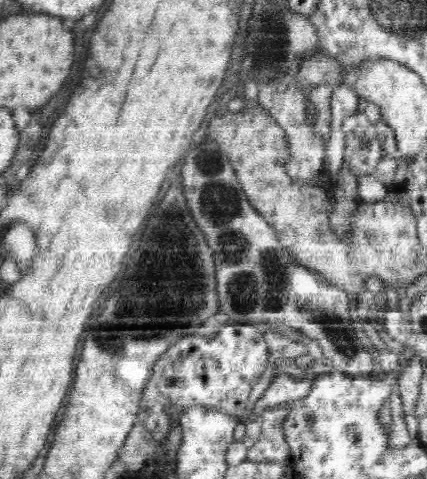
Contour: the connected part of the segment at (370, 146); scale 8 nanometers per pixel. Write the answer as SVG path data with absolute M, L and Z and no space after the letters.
M359 110L345 117L341 128L345 137L343 161L349 172L357 179L373 174L385 154L376 138L375 124Z

